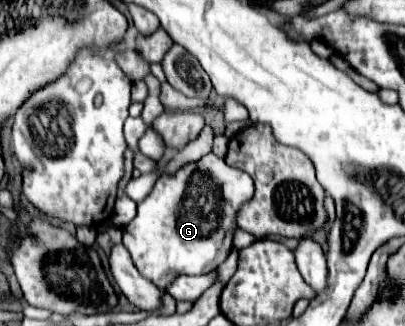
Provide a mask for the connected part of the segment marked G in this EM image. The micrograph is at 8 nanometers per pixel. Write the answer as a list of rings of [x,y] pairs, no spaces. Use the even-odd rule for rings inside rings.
[[[209,153],[199,161],[199,167],[187,165],[175,175],[161,175],[157,179],[147,199],[137,205],[135,219],[127,227],[123,227],[123,245],[131,253],[131,259],[141,277],[151,281],[159,291],[167,291],[167,287],[179,275],[205,275],[207,271],[217,269],[227,259],[231,251],[231,237],[237,227],[237,207],[249,201],[251,195],[253,179],[245,171],[229,167],[223,159]]]

